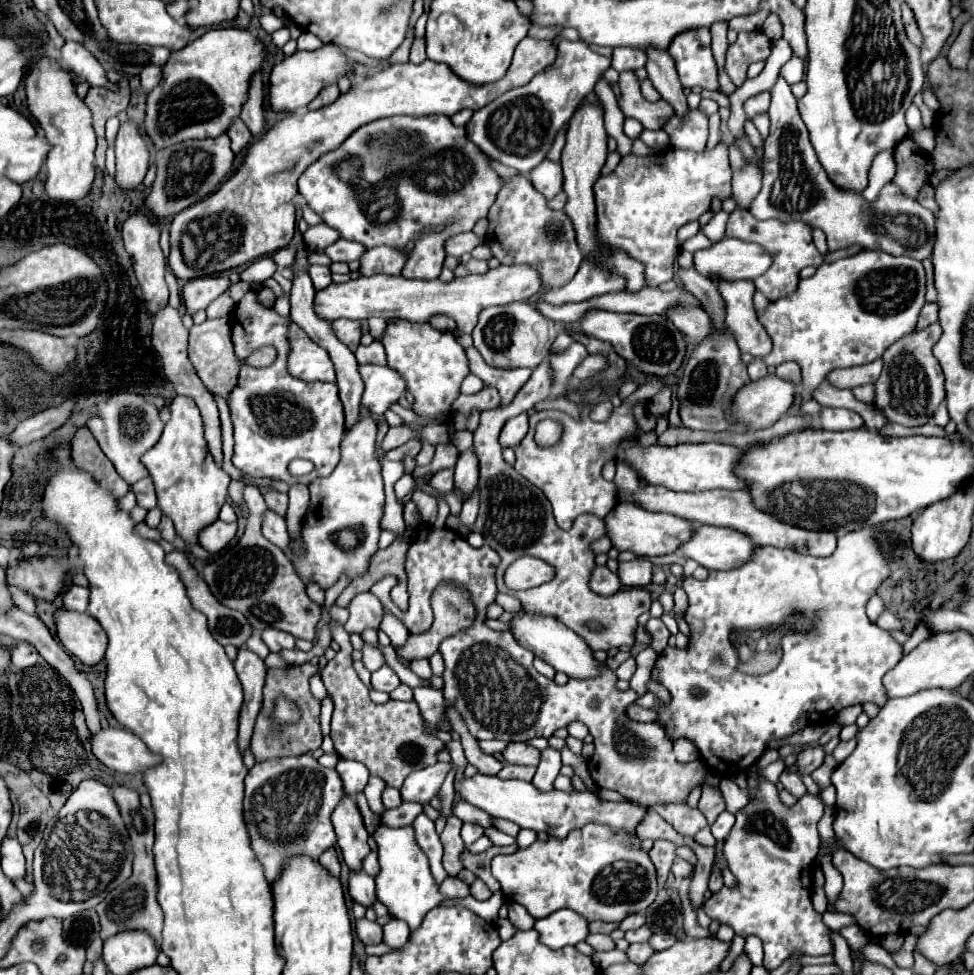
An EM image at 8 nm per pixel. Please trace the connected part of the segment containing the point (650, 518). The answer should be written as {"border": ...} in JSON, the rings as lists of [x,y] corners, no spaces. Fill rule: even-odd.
{"border":[[[618,502],[604,518],[606,524],[606,536],[610,538],[612,546],[618,552],[634,552],[636,556],[662,556],[662,554],[670,554],[676,552],[678,546],[688,540],[688,536],[692,534],[692,522],[682,520],[678,516],[672,514],[656,514],[656,512],[648,512],[642,510],[634,504],[628,502]]]}

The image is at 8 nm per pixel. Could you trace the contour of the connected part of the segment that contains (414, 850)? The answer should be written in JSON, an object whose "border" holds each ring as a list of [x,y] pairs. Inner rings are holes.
{"border":[[[380,826],[374,832],[374,840],[378,844],[378,860],[380,860],[380,872],[376,876],[376,896],[378,900],[388,908],[390,916],[404,920],[410,926],[410,932],[420,928],[420,922],[428,910],[440,904],[444,896],[438,892],[438,884],[434,882],[428,866],[428,858],[424,852],[420,852],[412,826],[406,828],[386,828]]]}

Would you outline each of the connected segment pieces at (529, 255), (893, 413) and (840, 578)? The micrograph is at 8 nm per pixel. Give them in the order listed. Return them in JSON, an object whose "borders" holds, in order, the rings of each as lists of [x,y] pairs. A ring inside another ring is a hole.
{"borders":[[[[522,174],[502,180],[498,198],[488,214],[488,222],[492,226],[490,236],[486,238],[500,264],[532,264],[538,268],[544,286],[548,288],[558,288],[572,280],[580,262],[584,260],[568,216],[562,210],[552,212],[546,206],[546,198]]],[[[932,324],[920,332],[912,332],[900,338],[884,352],[884,370],[876,380],[874,404],[884,412],[884,416],[888,416],[890,422],[902,426],[922,426],[932,420],[934,410],[944,400],[944,374],[932,354],[932,346],[940,340],[940,334],[942,328],[938,324]]],[[[866,528],[866,530],[860,530],[860,532],[848,532],[844,536],[838,538],[838,548],[832,556],[828,558],[814,558],[814,556],[804,556],[804,554],[798,554],[794,550],[780,550],[780,548],[774,548],[774,546],[758,546],[750,560],[740,566],[740,568],[734,568],[734,570],[728,570],[728,572],[716,572],[712,570],[708,574],[706,580],[696,580],[692,576],[688,576],[684,582],[682,582],[682,588],[686,590],[688,594],[688,610],[686,610],[686,622],[690,626],[690,642],[684,650],[678,650],[678,648],[666,648],[656,664],[654,664],[654,670],[652,670],[652,678],[656,682],[660,682],[662,686],[670,690],[672,694],[672,702],[670,704],[664,704],[660,710],[658,710],[658,724],[662,724],[666,728],[666,734],[670,740],[676,740],[676,738],[688,738],[692,740],[702,758],[706,760],[706,764],[720,772],[720,774],[730,774],[730,772],[740,772],[748,766],[752,766],[752,762],[756,762],[762,752],[766,750],[766,744],[770,740],[780,740],[780,738],[786,738],[798,730],[802,730],[804,726],[808,724],[814,724],[814,722],[828,722],[830,718],[834,720],[836,714],[846,708],[846,706],[852,706],[852,704],[864,704],[864,702],[874,702],[878,706],[884,706],[884,686],[882,686],[882,676],[892,670],[900,660],[902,660],[902,646],[886,632],[882,630],[878,624],[870,622],[870,618],[866,616],[866,602],[872,594],[876,594],[876,588],[880,586],[880,582],[888,576],[888,564],[884,564],[884,560],[880,560],[880,552],[876,548],[876,540],[874,540],[874,532],[876,528]],[[770,638],[778,638],[780,640],[780,646],[778,650],[782,652],[782,660],[778,662],[778,666],[766,674],[748,674],[740,668],[740,656],[738,656],[738,648],[744,648],[744,646],[750,646],[750,642],[768,642]],[[692,688],[700,688],[702,690],[702,696],[692,696]]]]}

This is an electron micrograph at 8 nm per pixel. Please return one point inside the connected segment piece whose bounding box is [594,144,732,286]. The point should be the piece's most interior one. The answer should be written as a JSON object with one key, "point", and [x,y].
{"point":[640,206]}

